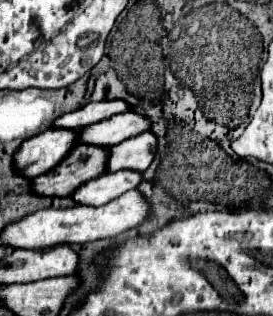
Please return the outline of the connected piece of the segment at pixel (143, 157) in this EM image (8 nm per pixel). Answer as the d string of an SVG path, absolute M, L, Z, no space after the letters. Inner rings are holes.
M152 131L126 139L124 143L110 147L108 171L120 171L120 169L146 171L154 161L156 151L158 151L158 137Z

